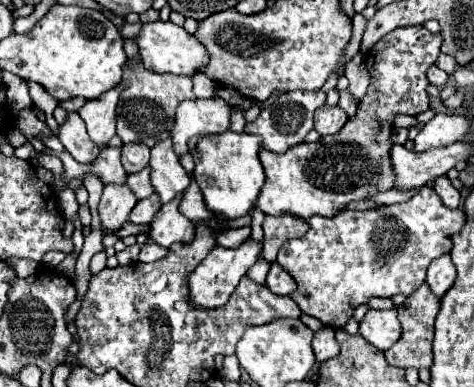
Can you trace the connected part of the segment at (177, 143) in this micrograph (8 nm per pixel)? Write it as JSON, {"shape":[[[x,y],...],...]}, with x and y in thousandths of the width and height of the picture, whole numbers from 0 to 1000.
{"shape":[[[466,251],[382,261],[361,333],[365,385],[378,406],[399,395],[395,364],[407,349],[449,349],[479,339],[487,271]]]}

